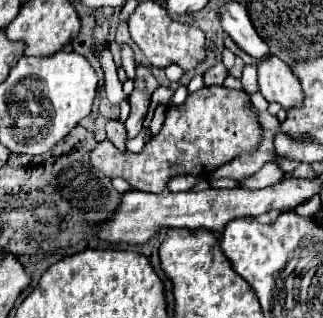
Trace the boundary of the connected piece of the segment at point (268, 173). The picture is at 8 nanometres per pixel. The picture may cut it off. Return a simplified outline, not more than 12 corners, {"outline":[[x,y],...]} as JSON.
{"outline":[[278,164],[240,180],[240,188],[266,188],[284,178]]}

